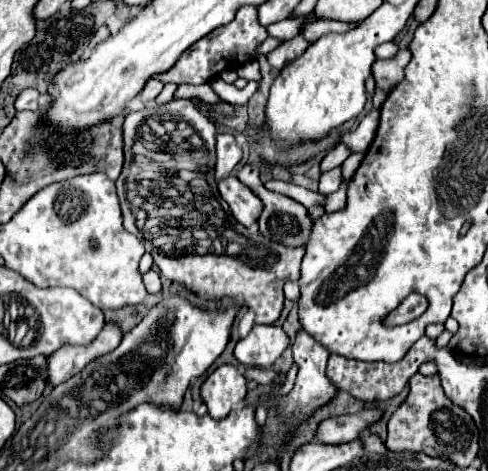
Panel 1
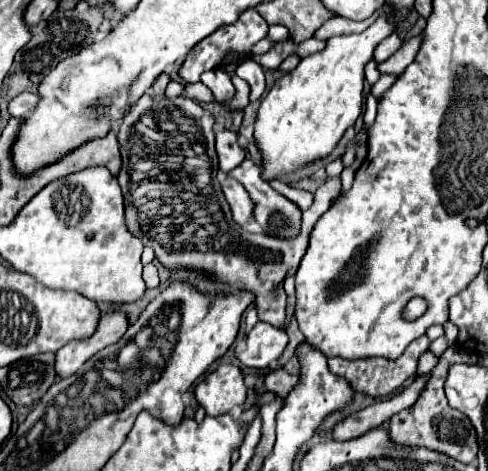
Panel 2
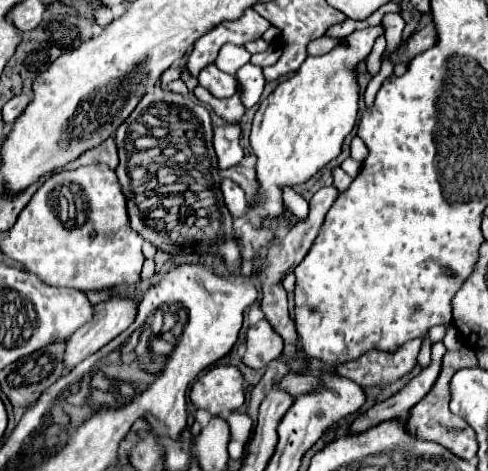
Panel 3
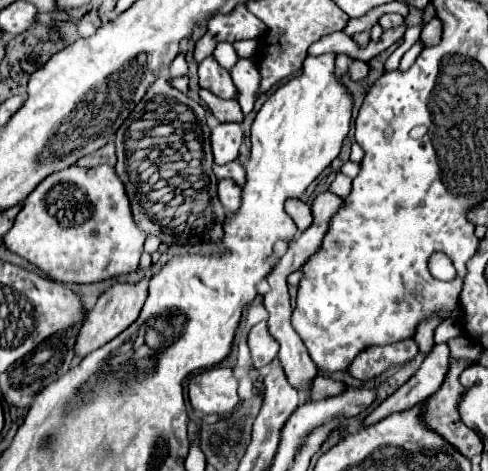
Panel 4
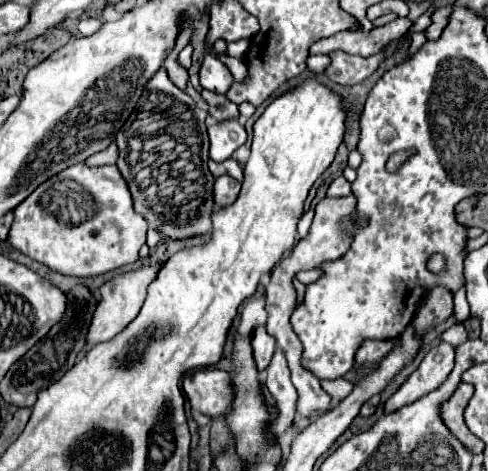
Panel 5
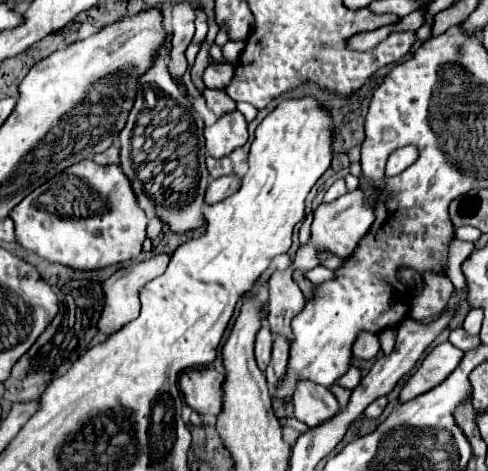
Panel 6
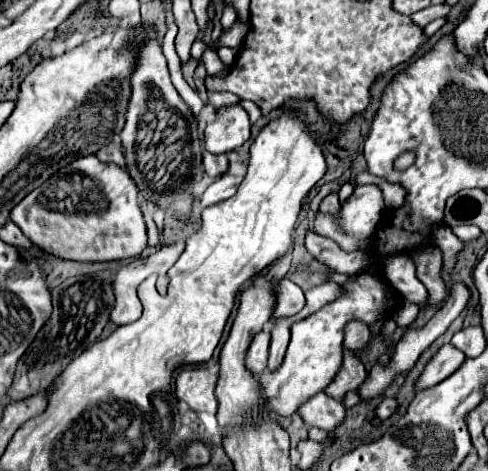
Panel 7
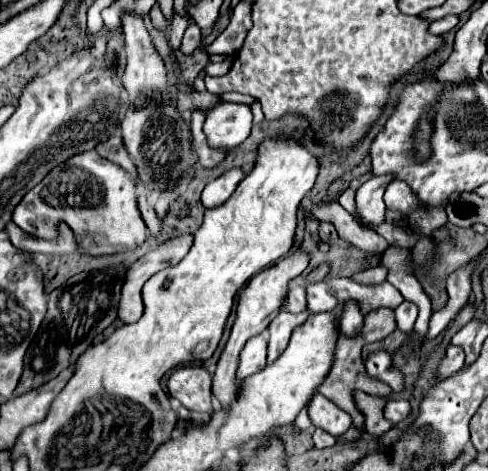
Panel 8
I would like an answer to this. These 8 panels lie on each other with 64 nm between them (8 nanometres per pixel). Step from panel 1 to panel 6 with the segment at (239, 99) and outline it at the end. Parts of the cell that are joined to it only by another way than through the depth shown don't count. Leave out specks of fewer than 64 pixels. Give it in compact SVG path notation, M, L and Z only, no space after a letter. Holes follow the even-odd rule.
M208 64L208 68L204 70L204 84L206 88L212 88L212 90L224 90L228 86L228 82L232 80L234 76L234 68L230 64Z

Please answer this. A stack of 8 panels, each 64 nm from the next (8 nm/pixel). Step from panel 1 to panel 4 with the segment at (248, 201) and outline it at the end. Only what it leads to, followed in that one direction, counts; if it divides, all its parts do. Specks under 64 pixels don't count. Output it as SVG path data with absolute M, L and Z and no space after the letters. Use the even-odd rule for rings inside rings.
M232 180L218 182L218 196L220 196L220 202L226 212L236 212L236 208L240 208L240 204L242 204L242 190Z

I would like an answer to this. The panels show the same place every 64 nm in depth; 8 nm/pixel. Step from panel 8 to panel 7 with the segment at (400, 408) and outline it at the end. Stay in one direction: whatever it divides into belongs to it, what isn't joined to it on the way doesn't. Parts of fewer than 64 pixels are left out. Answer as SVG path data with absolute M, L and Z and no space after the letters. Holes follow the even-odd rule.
M384 398L384 400L376 406L374 416L380 418L380 420L384 420L384 418L388 418L394 410L396 410L396 400L394 400L394 398Z

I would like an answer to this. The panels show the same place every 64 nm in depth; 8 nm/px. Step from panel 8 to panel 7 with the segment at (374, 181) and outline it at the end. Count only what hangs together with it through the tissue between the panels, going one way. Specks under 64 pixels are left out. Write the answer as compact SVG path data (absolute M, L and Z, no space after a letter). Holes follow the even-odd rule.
M356 186L354 194L340 204L338 216L316 212L314 232L320 234L320 236L324 236L324 238L334 240L344 252L354 252L356 246L358 246L364 238L372 236L372 232L376 230L376 224L380 222L382 210L384 210L384 200L382 200L382 192L380 192L378 186Z

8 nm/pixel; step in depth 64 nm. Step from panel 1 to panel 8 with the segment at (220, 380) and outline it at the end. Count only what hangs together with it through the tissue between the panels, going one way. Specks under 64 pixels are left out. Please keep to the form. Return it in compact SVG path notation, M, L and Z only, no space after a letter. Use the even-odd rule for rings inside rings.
M186 366L176 370L168 380L168 392L192 412L212 414L212 374L206 368Z

